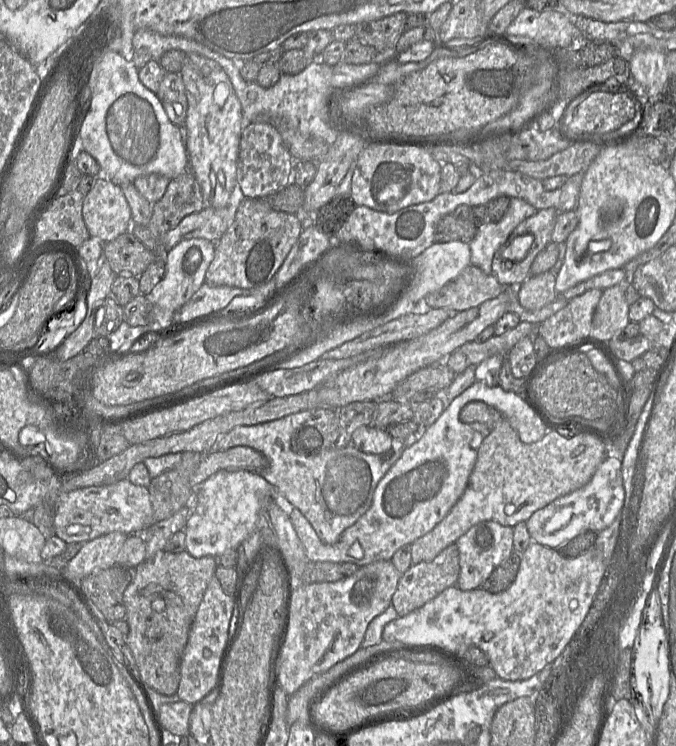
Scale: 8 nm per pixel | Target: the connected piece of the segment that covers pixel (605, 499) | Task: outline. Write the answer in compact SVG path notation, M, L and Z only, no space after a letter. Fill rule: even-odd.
M608 455L585 486L535 511L525 522L532 542L556 549L584 531L601 532L617 517L620 517L625 497L622 457L621 455Z

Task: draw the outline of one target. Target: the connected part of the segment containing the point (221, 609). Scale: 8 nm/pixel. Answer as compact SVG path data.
M213 576L193 618L187 643L181 656L177 695L182 701L194 705L216 686L220 687L221 667L231 646L231 642L228 642L229 626L235 605L236 596L225 593L219 580Z

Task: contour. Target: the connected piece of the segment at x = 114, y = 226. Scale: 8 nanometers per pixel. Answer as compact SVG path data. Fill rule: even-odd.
M94 177L93 188L84 195L82 216L91 237L108 243L130 231L132 225L131 210L119 184L106 177Z

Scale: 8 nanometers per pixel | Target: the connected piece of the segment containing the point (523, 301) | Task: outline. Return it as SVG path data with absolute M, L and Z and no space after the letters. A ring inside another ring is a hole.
M552 272L529 276L518 290L517 300L520 305L529 311L539 310L553 302L556 277Z

